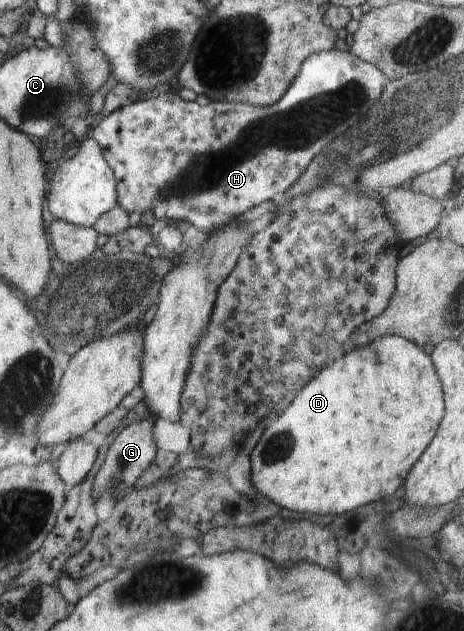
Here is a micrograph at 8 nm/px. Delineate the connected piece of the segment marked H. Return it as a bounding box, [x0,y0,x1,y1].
[89,49,390,236]

